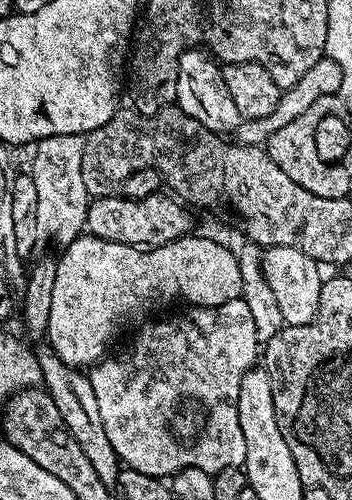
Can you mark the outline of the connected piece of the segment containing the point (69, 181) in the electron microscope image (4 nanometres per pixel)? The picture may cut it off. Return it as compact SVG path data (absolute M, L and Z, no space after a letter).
M82 134L47 136L36 142L34 149L29 172L37 190L37 233L42 240L51 239L66 247L68 243L82 236L91 202L81 174L84 136Z

